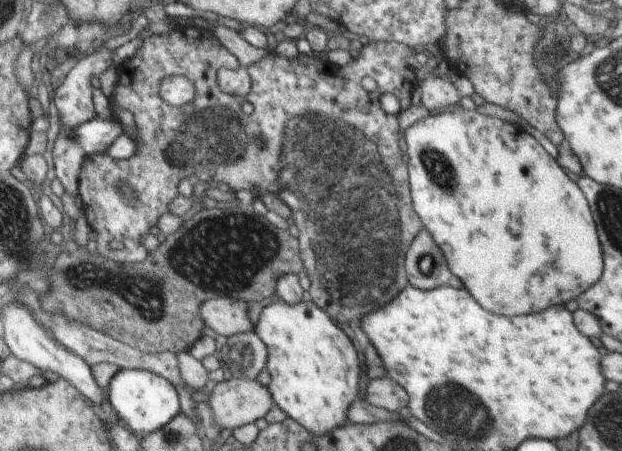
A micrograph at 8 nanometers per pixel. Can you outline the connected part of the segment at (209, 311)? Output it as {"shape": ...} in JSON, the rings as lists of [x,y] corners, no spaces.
{"shape":[[[220,296],[203,301],[199,305],[199,314],[221,341],[234,334],[253,331],[246,315],[246,304],[241,298]]]}

